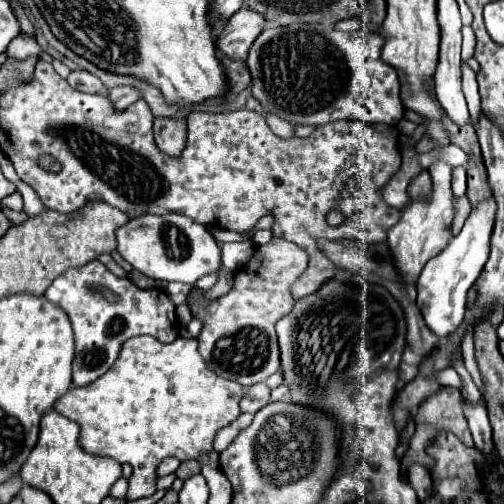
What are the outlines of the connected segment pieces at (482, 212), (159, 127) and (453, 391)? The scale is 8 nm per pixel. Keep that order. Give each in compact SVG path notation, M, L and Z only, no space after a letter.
M490 197L488 201L480 201L480 205L472 209L462 231L450 241L450 245L438 257L434 257L426 263L422 275L416 283L418 309L422 311L424 321L430 327L430 331L436 333L440 339L448 337L464 319L468 289L478 279L480 271L484 269L484 263L488 261L494 219L496 219L496 199Z
M156 119L154 121L156 145L168 157L178 157L186 145L186 121L184 119Z
M446 387L436 397L430 397L428 401L424 401L424 405L420 405L420 409L418 409L418 413L414 417L414 423L416 423L416 433L410 439L410 449L400 459L400 463L402 463L402 479L406 483L408 483L408 475L406 473L408 473L410 465L418 463L418 465L426 467L428 471L432 469L432 457L428 457L428 453L426 453L428 441L432 441L432 433L440 433L440 429L444 429L444 431L450 431L456 437L460 437L460 441L464 441L464 445L474 445L470 429L468 429L468 423L464 421L464 413L460 409L460 391L456 387Z

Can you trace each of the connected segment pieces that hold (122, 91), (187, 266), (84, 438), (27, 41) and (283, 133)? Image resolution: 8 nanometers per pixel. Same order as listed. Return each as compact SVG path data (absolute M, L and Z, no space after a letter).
M116 87L116 89L108 91L108 99L112 101L112 107L116 107L118 111L124 111L136 99L140 99L140 91L134 87Z
M180 213L168 215L142 215L130 219L124 227L116 231L120 255L140 273L156 281L178 281L194 285L202 275L216 273L220 267L220 245L214 241L212 233Z
M144 335L124 343L116 365L112 365L104 377L98 377L86 387L72 387L54 403L54 409L82 427L80 445L84 451L108 455L118 463L128 463L134 469L134 475L128 481L134 493L128 493L126 501L136 501L156 493L156 467L164 457L176 455L182 457L182 461L190 461L210 453L216 431L230 425L242 413L238 405L242 395L244 387L240 383L228 381L208 369L206 361L198 353L196 339L178 337L166 345Z
M20 33L10 45L8 45L8 57L20 57L20 59L24 59L24 57L30 57L30 55L40 55L40 45L36 43L36 39L34 39L34 35L26 35L26 33Z
M266 115L266 123L268 123L268 127L270 127L278 137L282 137L282 139L294 137L294 127L292 127L288 121L284 121L284 119L280 119L280 117Z

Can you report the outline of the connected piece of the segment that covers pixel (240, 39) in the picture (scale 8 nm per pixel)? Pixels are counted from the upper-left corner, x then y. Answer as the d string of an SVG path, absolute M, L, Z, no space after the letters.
M250 7L240 9L228 21L228 25L218 35L218 49L224 49L224 55L232 59L244 59L252 41L264 31L268 21L260 17L260 13L252 11Z

